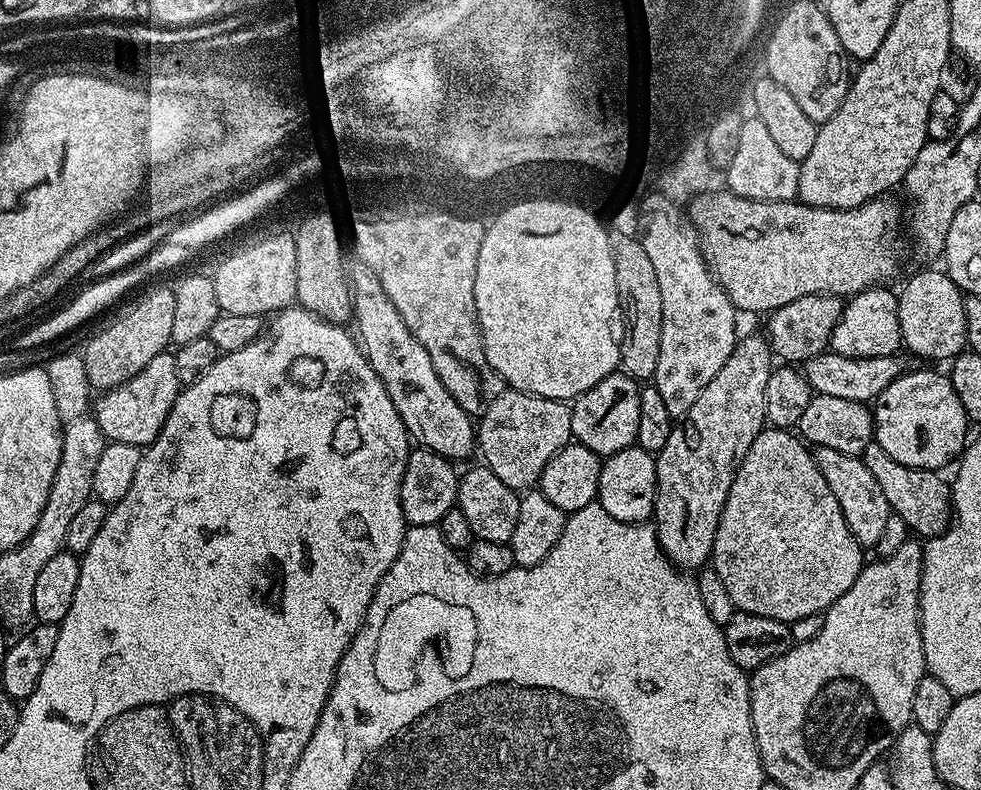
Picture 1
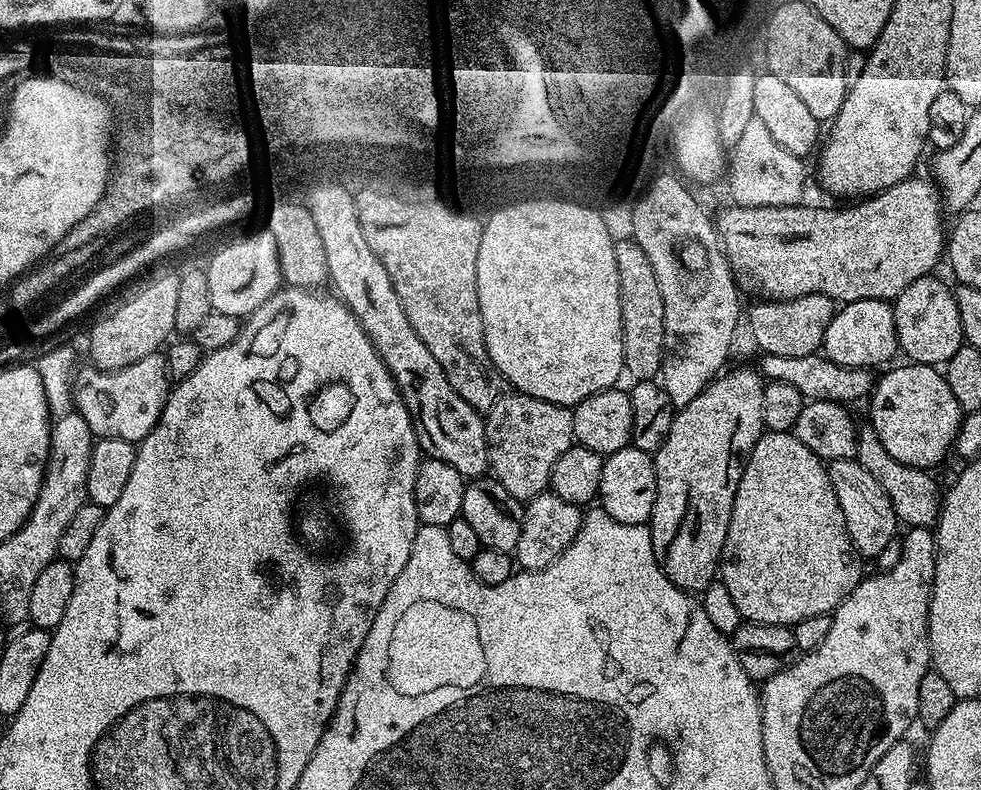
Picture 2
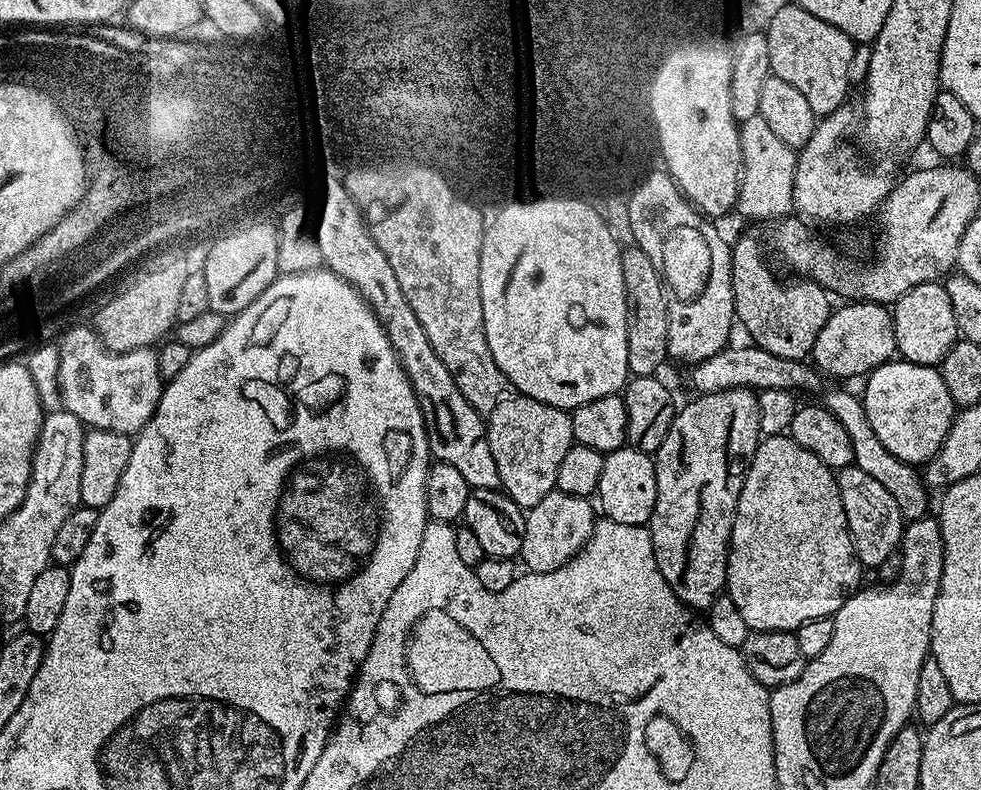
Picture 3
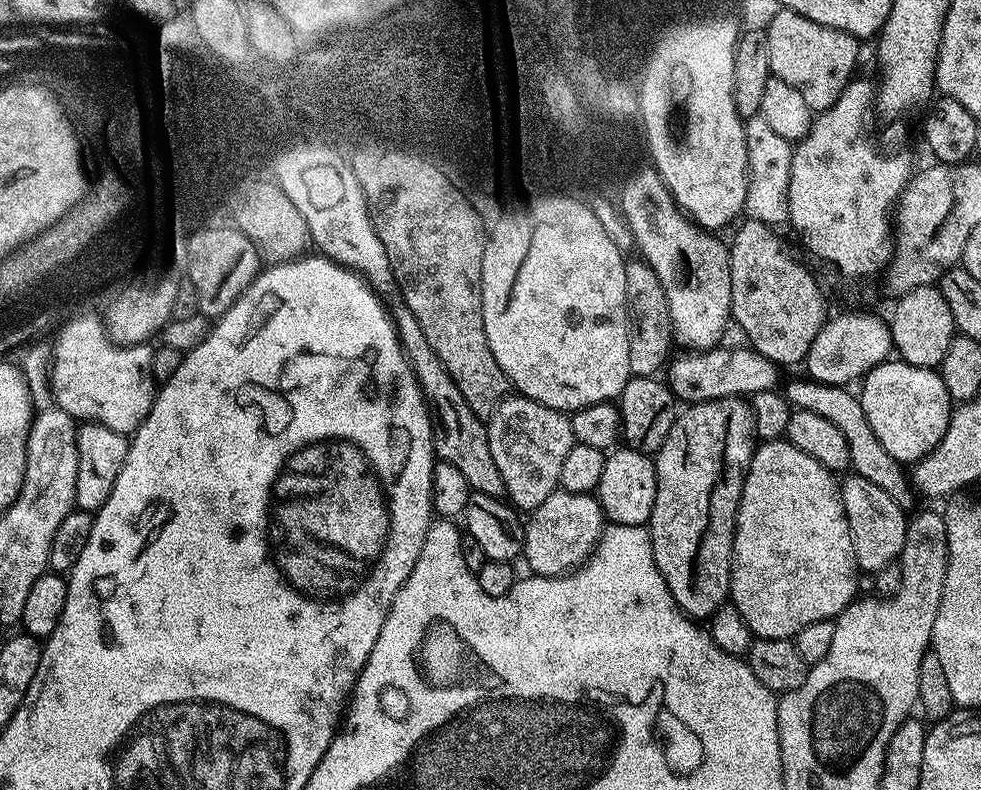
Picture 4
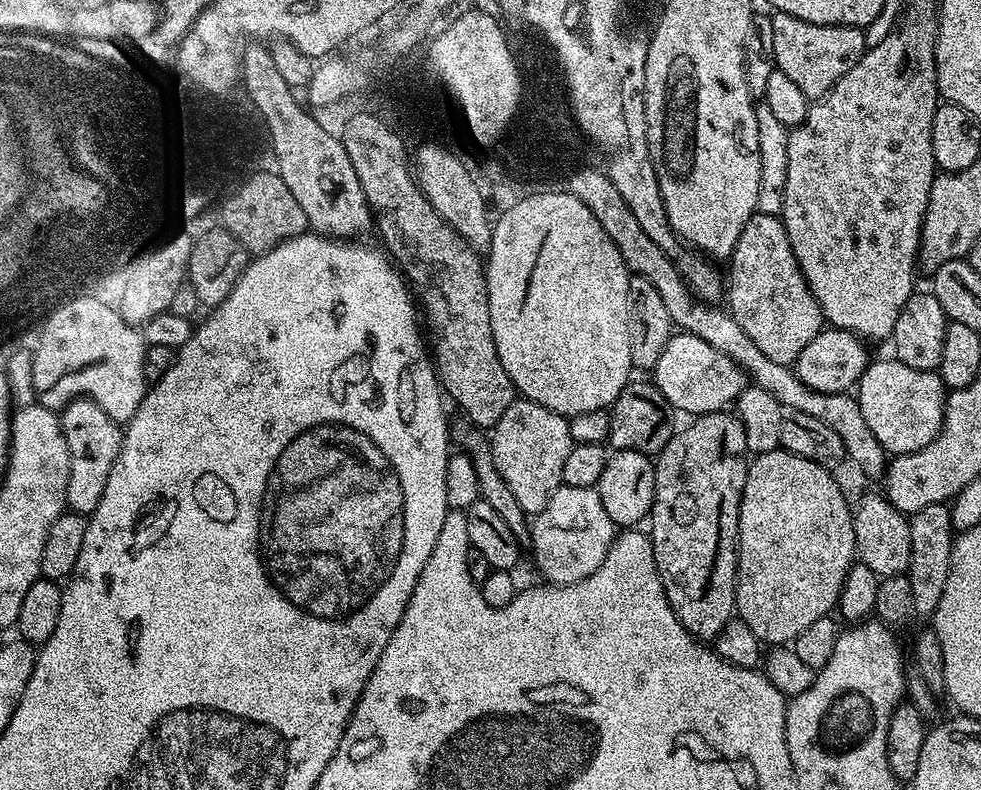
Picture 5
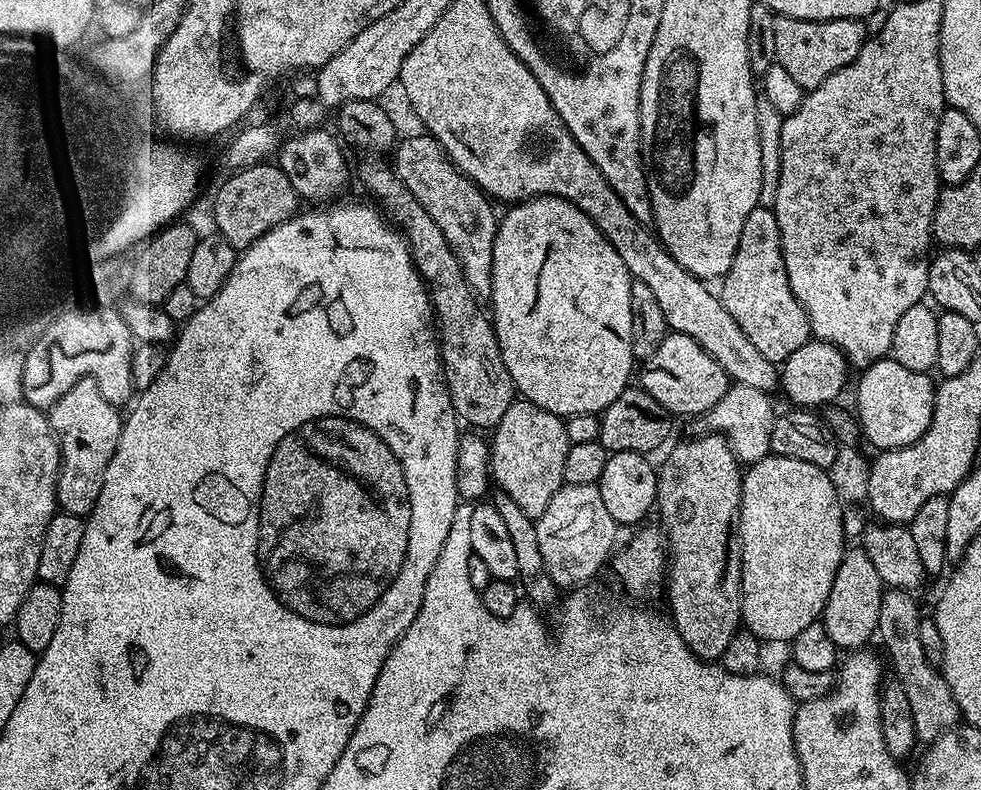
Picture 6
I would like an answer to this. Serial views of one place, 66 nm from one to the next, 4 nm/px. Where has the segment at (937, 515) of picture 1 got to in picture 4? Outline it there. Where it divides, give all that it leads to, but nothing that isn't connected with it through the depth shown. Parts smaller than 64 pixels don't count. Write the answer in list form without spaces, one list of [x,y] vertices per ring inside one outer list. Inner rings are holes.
[[[811,378],[803,379],[792,380],[782,388],[784,399],[793,409],[810,410],[814,414],[822,414],[826,422],[834,422],[834,426],[842,430],[842,438],[846,438],[850,446],[851,471],[855,475],[866,478],[866,482],[874,482],[874,486],[886,490],[886,494],[890,494],[890,498],[894,498],[894,502],[898,502],[900,508],[911,509],[914,490],[910,485],[909,477],[900,461],[890,455],[886,446],[882,446],[882,442],[878,442],[878,434],[874,434],[870,426],[870,418],[866,418],[866,410],[862,410],[859,395],[843,384],[823,384]]]

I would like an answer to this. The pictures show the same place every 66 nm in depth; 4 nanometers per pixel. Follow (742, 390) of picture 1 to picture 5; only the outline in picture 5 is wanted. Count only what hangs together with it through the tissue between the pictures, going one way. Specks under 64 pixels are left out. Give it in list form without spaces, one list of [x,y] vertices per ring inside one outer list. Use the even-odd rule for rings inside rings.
[[[728,410],[707,412],[705,416],[697,416],[688,423],[692,424],[685,428],[683,425],[672,433],[670,442],[666,442],[666,446],[655,457],[650,535],[656,569],[678,622],[682,622],[684,629],[697,641],[712,642],[734,619],[736,611],[736,554],[740,538],[738,522],[750,460],[746,430],[739,415]]]

